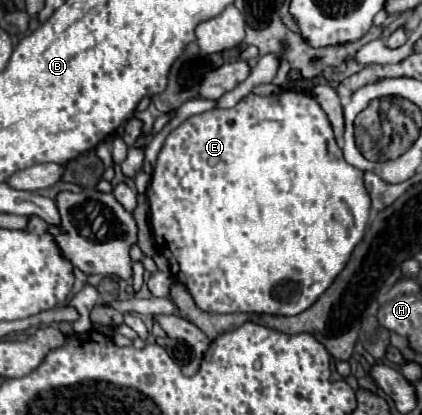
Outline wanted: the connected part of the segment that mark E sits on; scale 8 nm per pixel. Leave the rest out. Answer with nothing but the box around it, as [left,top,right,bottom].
[147,91,371,315]

